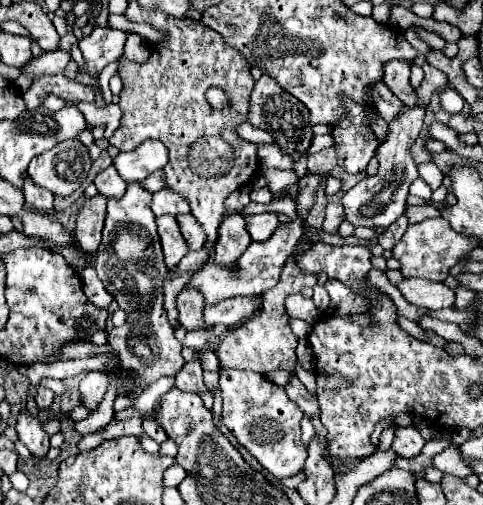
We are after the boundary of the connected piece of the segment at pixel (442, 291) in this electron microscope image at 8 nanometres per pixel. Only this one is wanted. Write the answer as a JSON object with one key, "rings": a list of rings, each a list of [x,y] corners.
{"rings":[[[402,279],[396,283],[396,289],[404,299],[416,307],[426,309],[444,309],[454,305],[454,289],[444,283],[424,281],[424,279]]]}

